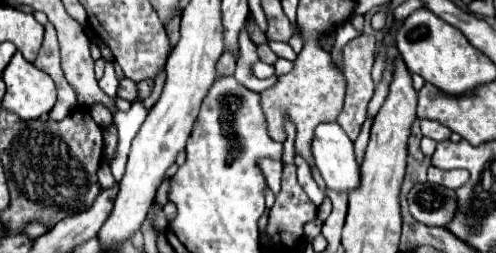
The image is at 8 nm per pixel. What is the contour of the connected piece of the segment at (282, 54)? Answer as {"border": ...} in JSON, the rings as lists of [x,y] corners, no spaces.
{"border":[[[270,41],[268,44],[278,58],[286,58],[286,60],[294,61],[297,57],[291,46],[288,46],[286,42]]]}

